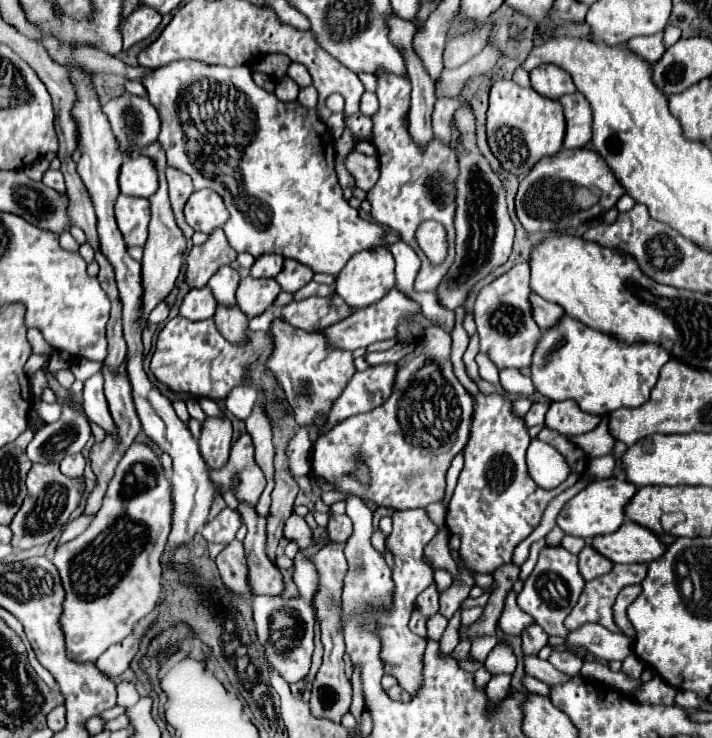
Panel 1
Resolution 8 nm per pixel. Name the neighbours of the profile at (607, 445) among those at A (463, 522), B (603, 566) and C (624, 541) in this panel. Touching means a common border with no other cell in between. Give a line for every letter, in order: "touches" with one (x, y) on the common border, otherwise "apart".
A: touches (578, 447)
B: apart
C: apart

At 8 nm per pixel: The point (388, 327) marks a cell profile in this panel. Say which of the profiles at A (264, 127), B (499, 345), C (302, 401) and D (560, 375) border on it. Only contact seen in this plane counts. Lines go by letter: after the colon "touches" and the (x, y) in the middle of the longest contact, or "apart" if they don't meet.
A: touches (409, 298)
B: apart
C: touches (332, 348)
D: apart

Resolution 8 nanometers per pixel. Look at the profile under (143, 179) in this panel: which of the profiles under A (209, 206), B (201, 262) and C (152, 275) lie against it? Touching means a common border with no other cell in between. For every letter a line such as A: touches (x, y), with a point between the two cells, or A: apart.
A: apart
B: apart
C: touches (157, 170)

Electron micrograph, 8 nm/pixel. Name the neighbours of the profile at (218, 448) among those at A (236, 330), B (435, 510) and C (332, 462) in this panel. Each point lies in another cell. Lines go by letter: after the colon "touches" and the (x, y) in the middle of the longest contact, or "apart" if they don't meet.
A: apart
B: apart
C: apart

